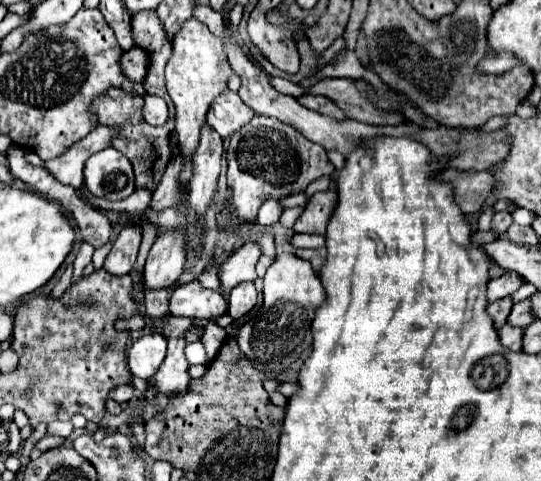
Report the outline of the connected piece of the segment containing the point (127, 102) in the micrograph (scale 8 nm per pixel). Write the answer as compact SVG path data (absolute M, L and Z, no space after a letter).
M111 87L109 91L105 91L103 95L99 95L93 105L89 107L91 113L97 115L97 123L99 125L107 125L117 129L115 139L123 139L129 143L113 143L121 149L121 153L131 161L133 169L135 169L135 187L137 189L149 189L151 193L157 189L163 171L167 167L167 163L171 161L171 147L169 147L169 133L175 129L175 109L169 115L169 121L163 127L151 127L145 123L143 115L143 97L141 95L133 95L121 87Z

